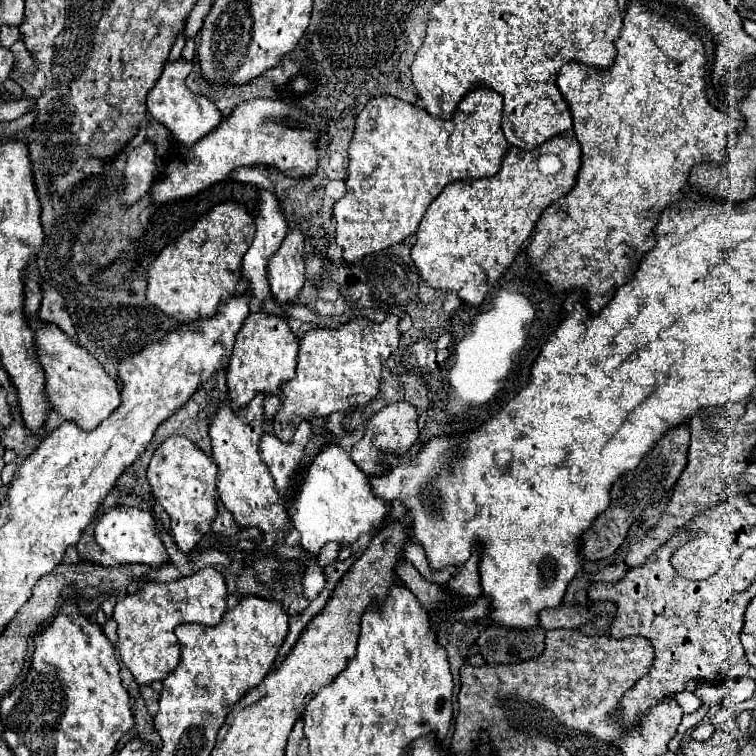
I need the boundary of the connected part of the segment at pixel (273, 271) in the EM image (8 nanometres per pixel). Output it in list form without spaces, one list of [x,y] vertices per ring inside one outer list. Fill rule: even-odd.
[[[290,230],[282,248],[274,254],[274,260],[268,264],[268,282],[272,296],[278,304],[292,302],[304,286],[304,238],[300,230]]]

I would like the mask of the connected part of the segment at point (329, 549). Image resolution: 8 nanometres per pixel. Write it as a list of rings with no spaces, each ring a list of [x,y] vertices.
[[[329,542],[321,549],[321,556],[317,557],[318,565],[323,568],[332,562],[335,562],[340,550],[340,546],[334,542]]]

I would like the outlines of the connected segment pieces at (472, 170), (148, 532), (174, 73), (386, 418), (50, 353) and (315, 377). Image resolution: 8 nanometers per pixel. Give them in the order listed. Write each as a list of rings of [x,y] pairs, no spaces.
[[[490,88],[466,94],[454,120],[432,118],[426,110],[394,96],[372,98],[356,118],[346,194],[334,204],[336,244],[342,248],[344,260],[360,260],[414,234],[430,202],[456,178],[494,176],[508,150],[500,120],[502,96]]]
[[[126,506],[112,508],[102,514],[94,534],[100,548],[108,552],[118,564],[146,564],[150,568],[162,568],[164,564],[170,564],[164,542],[160,540],[160,530],[156,528],[156,522],[148,510]]]
[[[178,58],[176,62],[168,62],[164,66],[164,72],[160,76],[160,80],[156,82],[156,86],[150,90],[148,94],[148,112],[154,120],[162,122],[170,132],[172,136],[182,142],[184,146],[192,146],[196,144],[202,136],[206,136],[212,128],[216,128],[216,124],[222,122],[222,114],[220,110],[204,96],[200,94],[194,94],[186,88],[184,80],[186,76],[192,72],[192,62],[184,60],[184,58]]]
[[[390,404],[376,412],[364,432],[364,438],[354,444],[350,456],[356,462],[356,466],[368,474],[368,476],[380,476],[386,472],[386,464],[380,460],[384,454],[394,454],[394,456],[404,456],[416,442],[418,438],[418,426],[416,426],[416,408],[412,404]]]
[[[30,320],[30,326],[34,326],[38,358],[46,372],[46,394],[52,402],[52,408],[64,420],[72,420],[82,430],[94,430],[122,402],[114,378],[104,372],[100,362],[88,354],[86,348],[72,342],[64,332],[58,332],[58,328],[50,328],[40,320]]]
[[[388,316],[382,324],[356,318],[338,330],[314,328],[300,340],[296,376],[282,384],[282,410],[274,418],[274,432],[282,442],[292,442],[294,428],[302,420],[328,418],[332,412],[366,408],[378,394],[380,372],[386,358],[398,346],[398,318]]]

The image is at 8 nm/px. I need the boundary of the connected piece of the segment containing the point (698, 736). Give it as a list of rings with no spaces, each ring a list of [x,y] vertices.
[[[705,722],[694,730],[691,738],[696,741],[706,741],[711,737],[714,731],[714,726],[711,723]]]

